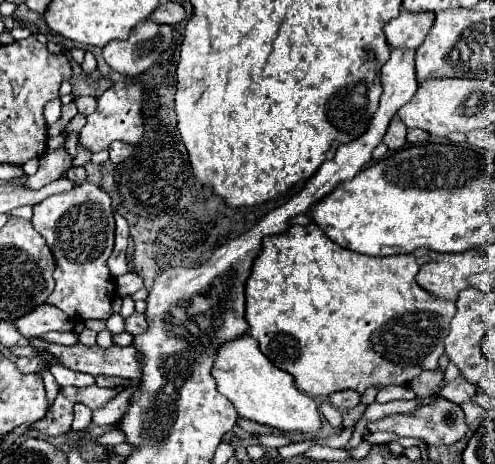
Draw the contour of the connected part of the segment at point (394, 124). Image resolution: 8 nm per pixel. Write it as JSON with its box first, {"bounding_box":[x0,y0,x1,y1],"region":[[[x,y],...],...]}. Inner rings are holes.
{"bounding_box":[383,117,407,151],"region":[[[395,117],[395,119],[389,123],[389,129],[387,129],[385,137],[383,137],[383,143],[385,143],[391,151],[399,151],[399,149],[403,149],[403,147],[407,145],[405,135],[407,135],[407,127],[399,121],[399,117]]]}

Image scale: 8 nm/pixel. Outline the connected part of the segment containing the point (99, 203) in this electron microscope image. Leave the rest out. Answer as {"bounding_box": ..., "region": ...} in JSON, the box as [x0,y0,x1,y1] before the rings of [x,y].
{"bounding_box":[33,183,115,321],"region":[[[81,183],[77,189],[71,189],[63,195],[53,195],[39,205],[33,207],[33,227],[45,237],[53,257],[55,257],[55,291],[47,297],[47,303],[61,309],[73,321],[87,321],[87,319],[107,319],[111,315],[111,301],[115,295],[115,283],[111,271],[107,267],[107,259],[113,253],[113,239],[115,239],[115,221],[111,209],[111,197],[97,187],[95,183]]]}

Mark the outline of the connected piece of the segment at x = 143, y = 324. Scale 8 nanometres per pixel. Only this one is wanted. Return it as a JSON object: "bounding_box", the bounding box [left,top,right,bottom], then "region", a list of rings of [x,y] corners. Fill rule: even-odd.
{"bounding_box":[127,313,147,335],"region":[[[133,313],[133,315],[127,319],[127,331],[133,333],[133,335],[145,333],[145,331],[147,331],[147,317],[141,315],[141,313]]]}

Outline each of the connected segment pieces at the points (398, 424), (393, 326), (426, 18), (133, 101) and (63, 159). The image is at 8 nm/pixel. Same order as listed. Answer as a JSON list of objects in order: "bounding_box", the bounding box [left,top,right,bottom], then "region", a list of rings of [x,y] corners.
[{"bounding_box":[367,399,469,445],"region":[[[437,399],[435,403],[427,403],[423,407],[419,407],[413,415],[397,415],[397,417],[383,417],[375,423],[369,423],[367,429],[371,433],[375,431],[389,431],[401,437],[413,437],[413,439],[421,439],[427,445],[453,445],[455,441],[463,439],[465,433],[469,431],[469,425],[465,421],[465,413],[459,405],[447,401],[447,399]]]},{"bounding_box":[245,223,457,397],"region":[[[315,223],[311,225],[293,225],[289,233],[283,235],[273,235],[265,237],[263,241],[263,251],[253,263],[253,273],[247,281],[245,297],[247,297],[247,311],[245,317],[249,321],[249,335],[257,339],[261,353],[279,369],[291,373],[295,377],[297,389],[307,393],[309,397],[329,397],[335,391],[345,391],[353,389],[359,395],[363,395],[371,385],[373,387],[387,387],[387,385],[409,385],[413,379],[417,379],[423,371],[427,369],[437,369],[439,367],[439,357],[445,353],[443,337],[449,333],[449,321],[453,319],[457,307],[453,301],[445,301],[441,297],[431,295],[423,287],[417,285],[415,275],[419,271],[420,262],[414,255],[391,255],[391,257],[369,257],[369,255],[359,255],[349,249],[341,249],[337,243],[329,241],[329,237],[323,233],[321,227]]]},{"bounding_box":[385,11,435,49],"region":[[[401,11],[399,17],[391,19],[385,25],[385,35],[391,47],[407,47],[407,49],[417,49],[429,29],[433,27],[435,13],[407,13]]]},{"bounding_box":[79,83,147,153],"region":[[[113,83],[99,99],[97,109],[87,115],[87,125],[79,135],[79,143],[85,145],[91,153],[109,149],[113,141],[125,141],[125,143],[139,143],[145,133],[145,121],[143,121],[143,105],[145,105],[145,93],[147,87],[139,83]]]},{"bounding_box":[25,147,73,189],"region":[[[59,147],[55,151],[47,151],[45,155],[39,157],[39,169],[35,175],[27,177],[25,185],[31,189],[41,189],[43,185],[63,177],[67,173],[67,169],[71,167],[73,157],[69,155],[69,151],[65,147]]]}]

